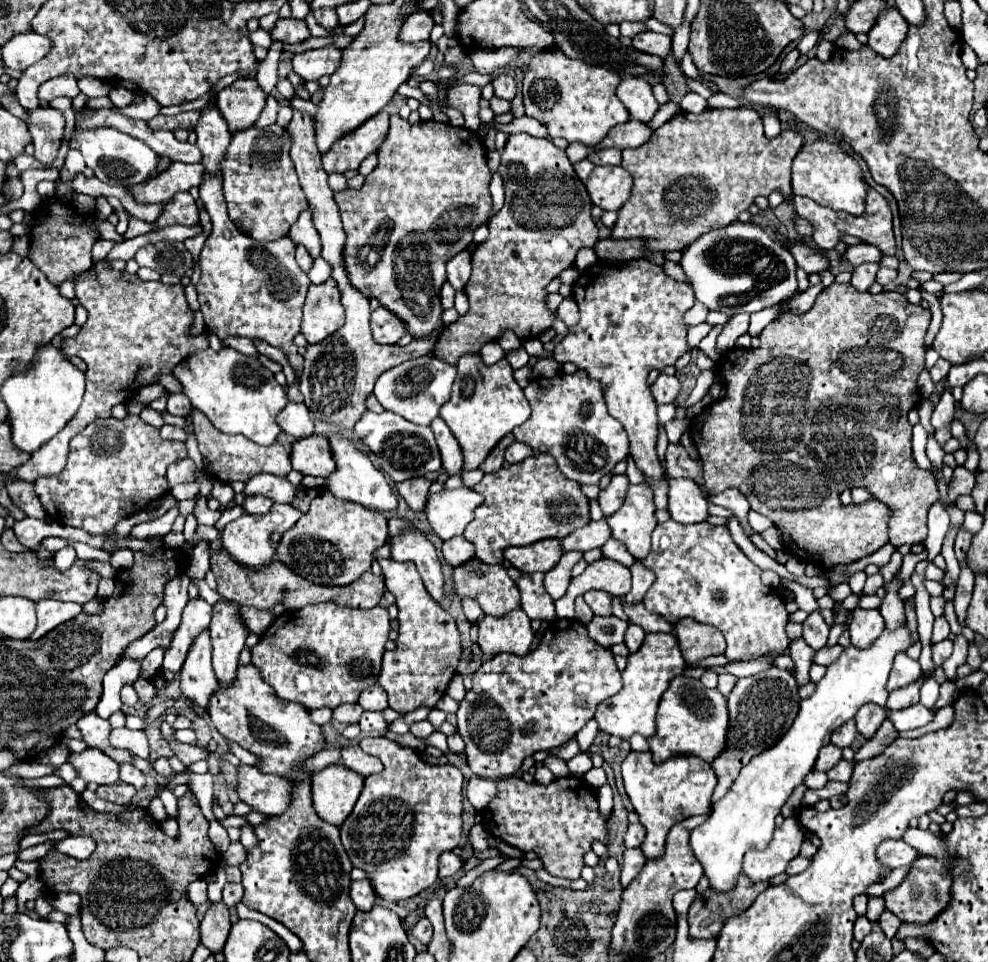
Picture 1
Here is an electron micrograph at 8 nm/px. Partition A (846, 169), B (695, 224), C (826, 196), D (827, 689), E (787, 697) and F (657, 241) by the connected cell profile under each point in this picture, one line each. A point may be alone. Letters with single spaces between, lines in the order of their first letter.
A C
B F
D
E

